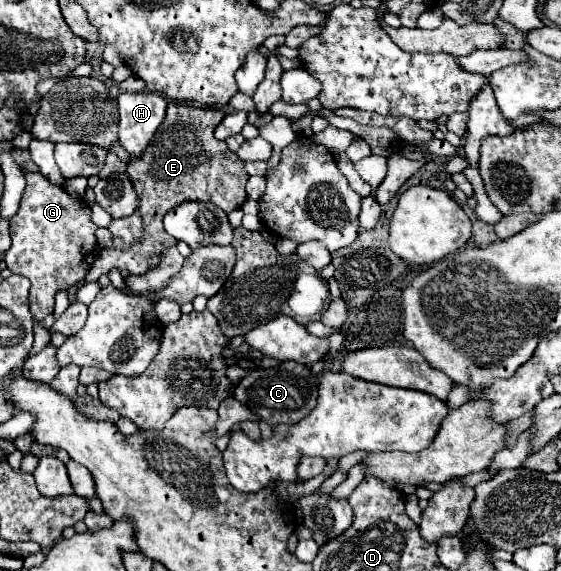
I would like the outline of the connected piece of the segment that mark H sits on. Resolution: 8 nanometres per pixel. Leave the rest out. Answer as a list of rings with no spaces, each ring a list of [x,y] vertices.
[[[150,91],[120,93],[118,95],[118,141],[130,157],[142,157],[154,133],[166,117],[168,101]]]

